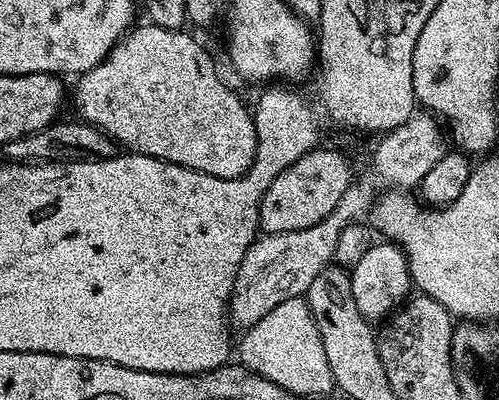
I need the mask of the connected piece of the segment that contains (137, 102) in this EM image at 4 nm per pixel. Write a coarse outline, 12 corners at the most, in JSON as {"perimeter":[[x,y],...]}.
{"perimeter":[[188,35],[121,36],[72,88],[126,152],[239,179],[257,124]]}

